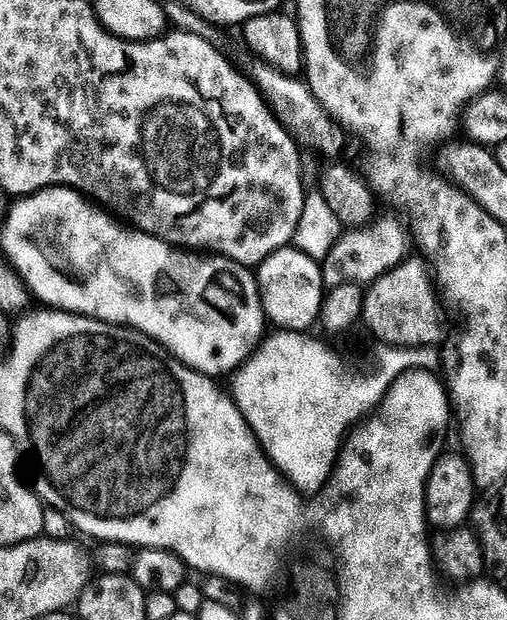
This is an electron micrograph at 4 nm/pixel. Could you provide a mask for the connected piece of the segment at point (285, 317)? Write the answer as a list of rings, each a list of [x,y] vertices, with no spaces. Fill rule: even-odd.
[[[287,247],[276,251],[257,266],[258,294],[266,312],[267,322],[282,331],[301,333],[310,331],[314,324],[319,324],[322,315],[324,288],[322,277],[324,269],[319,262],[298,249]]]

